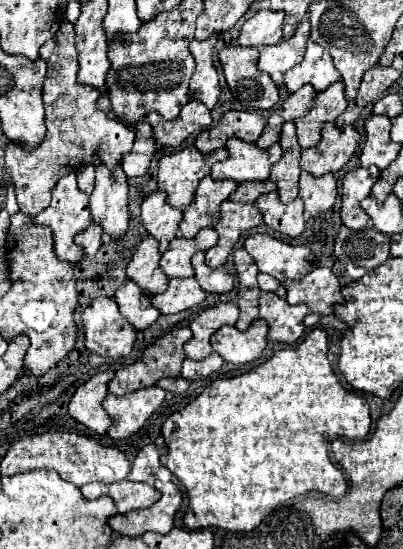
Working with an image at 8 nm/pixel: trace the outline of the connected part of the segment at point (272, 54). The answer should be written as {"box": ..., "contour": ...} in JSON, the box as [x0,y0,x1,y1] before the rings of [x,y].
{"box":[259,20,309,74],"contour":[[[303,20],[297,30],[295,36],[289,40],[281,40],[275,46],[265,46],[261,48],[261,56],[259,56],[259,68],[267,74],[285,74],[287,70],[291,70],[293,66],[297,66],[303,60],[305,54],[305,44],[307,44],[307,30],[309,30],[309,22]]]}

